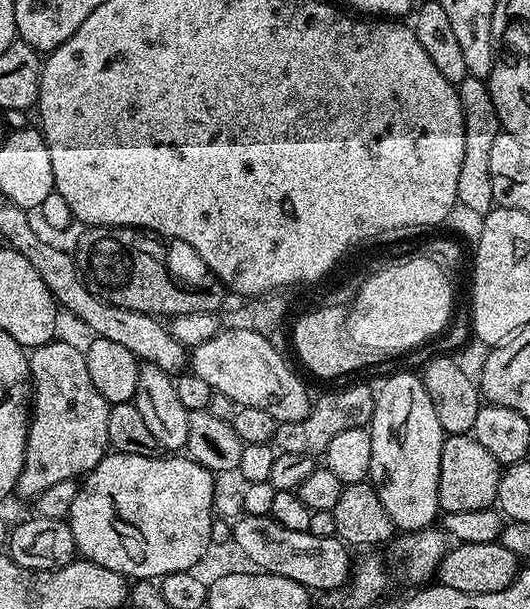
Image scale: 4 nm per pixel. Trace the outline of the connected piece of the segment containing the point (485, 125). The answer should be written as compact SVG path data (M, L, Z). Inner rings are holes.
M469 76L464 82L458 83L457 89L465 124L465 160L461 160L461 172L457 179L458 203L484 215L495 206L489 176L489 152L492 151L493 140L501 132L499 117L493 104L491 87L484 79Z

